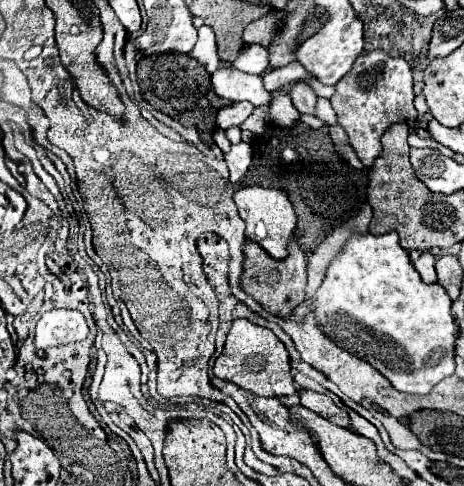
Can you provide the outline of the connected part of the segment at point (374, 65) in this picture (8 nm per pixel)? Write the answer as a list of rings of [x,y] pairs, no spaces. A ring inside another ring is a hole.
[[[385,50],[363,52],[353,64],[351,72],[337,82],[337,92],[331,98],[339,124],[349,134],[349,144],[365,166],[381,154],[381,134],[397,122],[415,122],[417,110],[413,106],[413,66],[407,58],[393,58]]]

